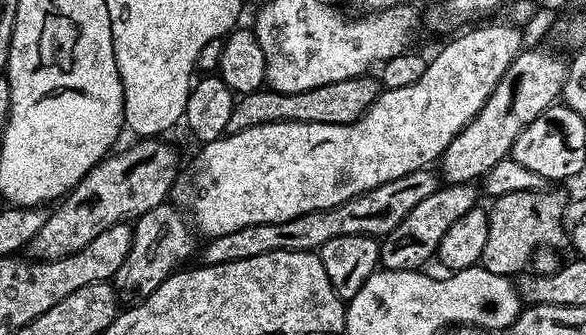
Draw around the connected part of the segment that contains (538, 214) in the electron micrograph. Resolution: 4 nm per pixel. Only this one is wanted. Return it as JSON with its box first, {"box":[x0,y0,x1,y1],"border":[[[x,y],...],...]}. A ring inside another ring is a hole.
{"box":[482,187,568,278],"border":[[[544,187],[533,191],[513,191],[513,195],[501,195],[490,202],[487,218],[489,219],[489,240],[485,242],[482,267],[498,277],[514,278],[522,274],[531,261],[531,256],[542,245],[552,245],[555,249],[567,249],[567,231],[563,228],[563,213],[567,210],[568,194],[558,193],[558,188]]]}

